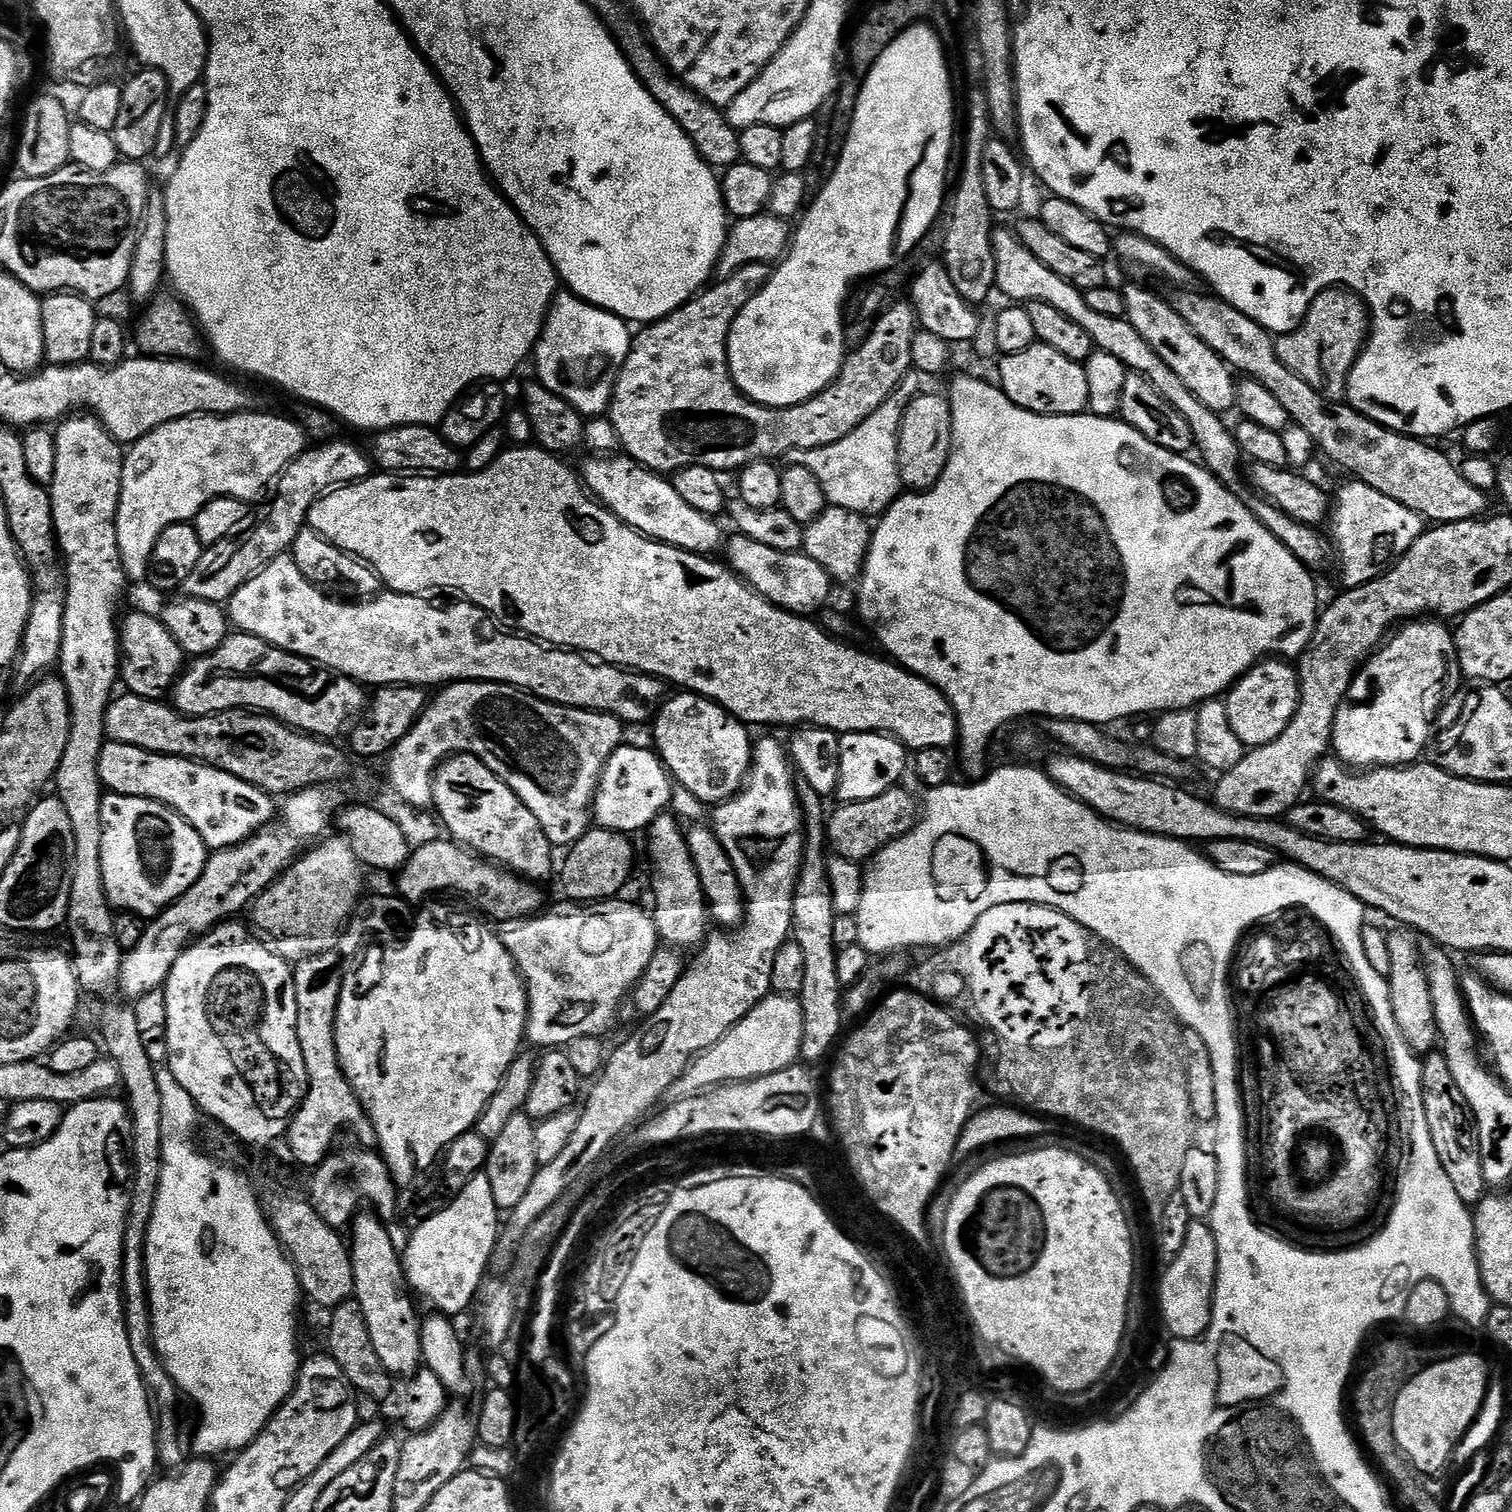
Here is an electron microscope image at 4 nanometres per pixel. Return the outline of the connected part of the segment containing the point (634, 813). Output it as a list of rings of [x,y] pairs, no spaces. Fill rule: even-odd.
[[[621,746],[606,762],[596,788],[596,802],[592,806],[592,814],[599,827],[625,834],[643,833],[654,818],[665,815],[667,808],[664,807],[672,800],[674,781],[663,760],[651,747],[648,748]]]

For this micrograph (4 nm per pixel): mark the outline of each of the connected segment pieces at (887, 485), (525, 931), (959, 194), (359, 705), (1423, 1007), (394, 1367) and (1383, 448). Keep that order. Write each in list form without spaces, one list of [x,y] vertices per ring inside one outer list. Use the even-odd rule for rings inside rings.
[[[915,370],[907,372],[890,398],[886,398],[886,402],[882,402],[882,406],[878,406],[878,410],[874,410],[874,414],[870,414],[862,426],[830,446],[795,448],[793,452],[787,453],[787,463],[806,466],[806,470],[813,472],[818,482],[822,482],[822,490],[826,490],[829,505],[851,508],[865,518],[879,517],[902,495],[898,462],[900,424],[908,404],[915,396],[921,395],[920,380],[921,373]]]
[[[613,898],[611,900],[598,900],[595,904],[581,904],[579,902],[563,902],[556,904],[549,910],[541,911],[534,916],[525,916],[523,920],[502,920],[499,921],[498,931],[500,940],[506,946],[508,953],[514,958],[516,969],[520,972],[520,979],[524,982],[524,987],[528,989],[528,1027],[526,1036],[529,1041],[540,1047],[540,1050],[548,1050],[553,1046],[567,1046],[574,1042],[576,1038],[583,1036],[603,1037],[604,1031],[616,1020],[616,1015],[620,1012],[620,1007],[624,1004],[624,999],[633,995],[634,989],[639,984],[642,974],[648,966],[650,960],[654,958],[658,945],[661,943],[660,935],[656,933],[656,921],[651,911],[643,912],[636,904],[627,904],[624,898]]]
[[[976,86],[976,89],[968,96],[968,152],[963,153],[964,173],[958,177],[960,184],[956,188],[956,193],[951,193],[950,208],[952,213],[948,216],[948,229],[944,232],[944,257],[942,263],[944,269],[950,274],[950,282],[954,282],[954,287],[958,289],[958,294],[967,304],[981,306],[988,300],[988,295],[996,288],[996,259],[994,258],[994,246],[992,245],[992,233],[994,225],[994,213],[990,202],[986,198],[986,185],[982,183],[982,154],[986,150],[989,140],[993,139],[994,129],[990,118],[990,106],[984,93],[983,87]]]
[[[237,631],[235,634],[229,634],[226,638],[226,642],[222,642],[222,646],[218,646],[218,650],[214,650],[205,656],[195,657],[195,659],[185,667],[184,671],[180,674],[180,679],[176,682],[174,689],[174,697],[176,696],[176,700],[174,699],[174,706],[180,712],[186,713],[187,716],[209,716],[215,712],[255,710],[261,714],[276,717],[276,719],[282,721],[284,724],[288,724],[291,728],[295,728],[297,732],[307,732],[309,736],[319,736],[321,738],[336,738],[336,735],[338,735],[344,727],[347,729],[349,725],[361,715],[359,712],[362,711],[363,708],[365,711],[366,696],[364,700],[364,692],[366,692],[365,685],[359,684],[356,680],[352,680],[348,676],[341,676],[333,672],[330,668],[321,668],[320,665],[313,664],[312,661],[307,660],[306,658],[295,656],[293,652],[283,652],[280,648],[275,648],[274,645],[266,643],[262,638],[250,636],[246,632]]]
[[[1408,930],[1387,933],[1390,954],[1390,972],[1386,977],[1390,990],[1390,1006],[1394,1010],[1394,1022],[1406,1038],[1406,1046],[1421,1058],[1437,1051],[1440,1031],[1434,1018],[1434,998],[1431,997],[1428,969],[1422,963],[1422,948],[1412,941],[1413,933]]]
[[[360,1210],[350,1225],[350,1251],[354,1266],[354,1298],[362,1306],[374,1351],[382,1358],[382,1366],[396,1378],[407,1378],[419,1372],[422,1352],[421,1313],[416,1313],[417,1301],[408,1284],[401,1249],[387,1223],[375,1211]],[[413,1300],[413,1301],[412,1301]],[[416,1303],[416,1304],[415,1304]]]
[[[1173,287],[1171,291],[1166,296],[1168,305],[1184,319],[1186,326],[1190,326],[1214,354],[1221,356],[1229,368],[1237,373],[1244,372],[1240,374],[1249,380],[1262,382],[1262,386],[1282,402],[1289,421],[1302,426],[1302,430],[1314,438],[1317,449],[1325,452],[1338,467],[1353,472],[1355,479],[1378,490],[1378,494],[1386,494],[1386,498],[1394,498],[1394,502],[1402,502],[1402,506],[1414,510],[1414,514],[1423,516],[1433,525],[1474,520],[1489,511],[1489,497],[1462,478],[1455,459],[1452,461],[1446,453],[1431,448],[1428,445],[1431,443],[1423,439],[1405,436],[1403,432],[1367,420],[1347,402],[1329,402],[1306,386],[1298,374],[1281,362],[1273,333],[1258,322],[1207,291],[1196,292],[1191,287]]]

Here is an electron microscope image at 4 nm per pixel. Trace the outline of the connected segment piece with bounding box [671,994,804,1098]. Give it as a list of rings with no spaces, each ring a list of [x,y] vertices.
[[[770,994],[762,1003],[756,1004],[754,1010],[746,1014],[746,1018],[739,1020],[717,1044],[710,1046],[692,1061],[692,1065],[680,1075],[678,1082],[673,1086],[671,1095],[676,1098],[699,1096],[700,1093],[719,1088],[722,1084],[730,1084],[737,1080],[753,1080],[759,1076],[774,1074],[783,1068],[793,1067],[801,1059],[803,1025],[804,1014],[797,997]]]

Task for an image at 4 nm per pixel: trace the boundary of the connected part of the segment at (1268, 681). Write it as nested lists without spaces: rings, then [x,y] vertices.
[[[1265,658],[1259,664],[1252,665],[1226,693],[1226,714],[1230,714],[1230,727],[1234,729],[1234,734],[1242,738],[1245,749],[1251,750],[1258,746],[1266,746],[1274,742],[1290,726],[1294,714],[1298,710],[1300,701],[1300,673],[1295,667],[1292,668],[1287,659]]]

